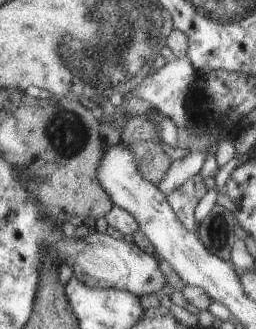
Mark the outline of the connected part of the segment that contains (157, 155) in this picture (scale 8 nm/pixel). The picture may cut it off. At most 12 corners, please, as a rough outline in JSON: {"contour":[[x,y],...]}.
{"contour":[[124,116],[119,142],[141,177],[156,185],[172,161],[154,122]]}

